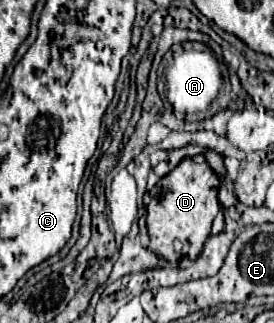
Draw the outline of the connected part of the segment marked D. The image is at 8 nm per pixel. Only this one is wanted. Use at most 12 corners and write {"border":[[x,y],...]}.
{"border":[[182,159],[150,191],[148,249],[196,259],[220,211],[218,175]]}

